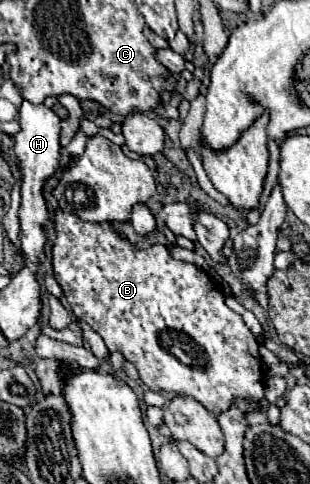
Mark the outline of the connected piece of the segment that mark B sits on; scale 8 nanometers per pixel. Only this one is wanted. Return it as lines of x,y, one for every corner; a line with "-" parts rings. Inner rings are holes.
57,209
53,223
53,275
61,285
71,311
103,337
111,353
117,351
127,361
135,363
141,381
151,391
171,391
193,397
215,415
225,411
235,397
253,401
263,399
265,371
263,363
259,363
259,343
241,315
225,305
225,295
215,283
211,283
203,269
173,259
171,251
159,243
147,249
137,249
107,221
89,223
73,213

